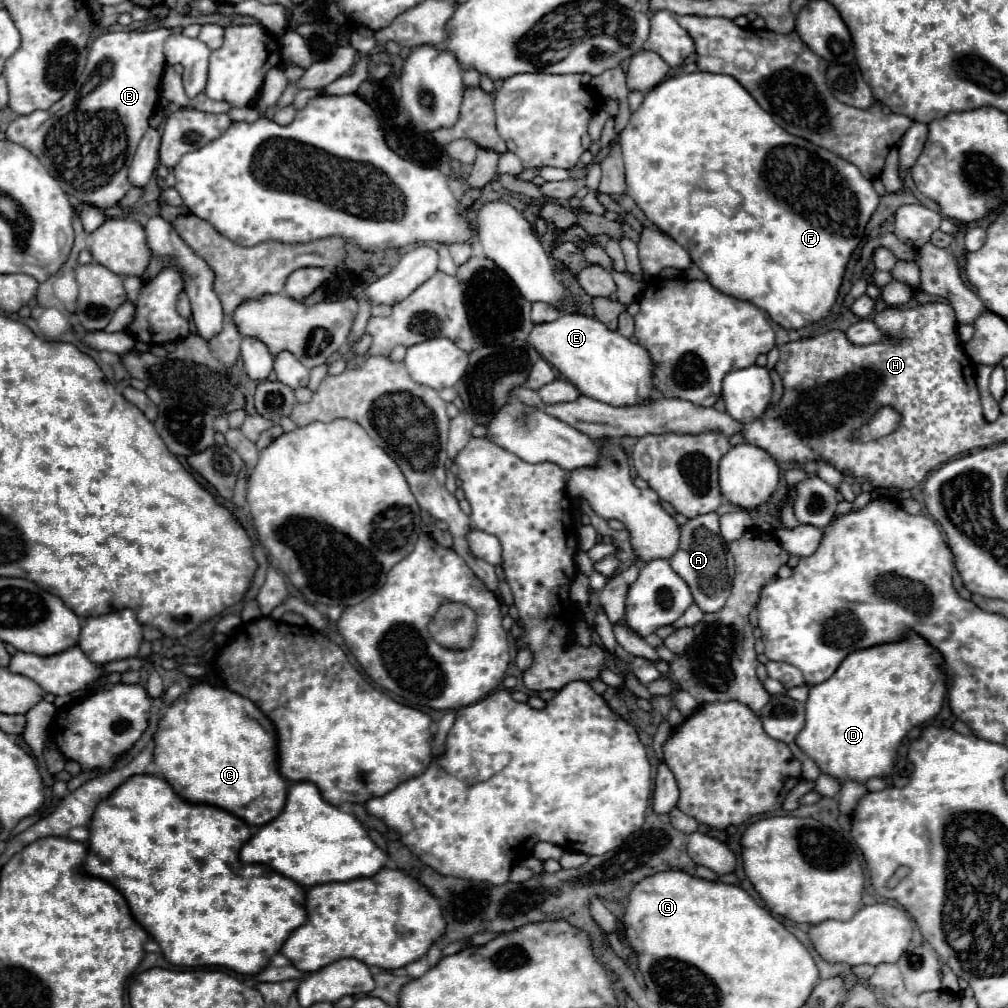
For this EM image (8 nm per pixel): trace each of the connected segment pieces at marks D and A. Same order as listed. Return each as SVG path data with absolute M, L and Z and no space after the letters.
M911 630L897 642L851 652L829 680L811 686L805 726L795 742L837 780L865 782L873 776L891 776L899 744L913 726L939 714L945 694L947 676L941 652Z
M715 512L697 516L687 520L681 526L681 542L679 550L671 556L671 568L689 584L697 606L703 612L717 612L725 606L729 592L731 592L731 578L727 574L727 560L725 560L725 544L719 530L719 516Z

